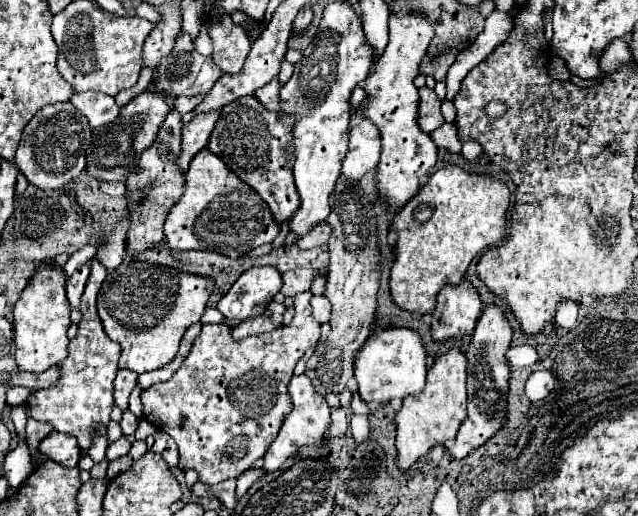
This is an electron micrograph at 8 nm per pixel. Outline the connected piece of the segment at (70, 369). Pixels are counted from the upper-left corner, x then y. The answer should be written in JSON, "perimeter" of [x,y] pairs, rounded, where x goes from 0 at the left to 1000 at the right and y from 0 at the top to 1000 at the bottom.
{"perimeter":[[[144,502],[141,510],[144,510],[144,525],[141,525],[141,537],[138,537],[138,548],[135,548],[132,572],[129,572],[129,591],[125,591],[129,622],[122,626],[119,653],[110,657],[107,692],[91,707],[97,727],[85,750],[60,754],[41,777],[47,789],[50,812],[72,816],[88,835],[116,843],[122,851],[129,878],[135,878],[141,866],[144,820],[169,824],[169,816],[172,816],[172,797],[179,785],[176,738],[182,731],[185,692],[188,692],[188,669],[182,669],[182,661],[176,661],[163,645],[157,614],[150,607],[150,572],[154,572],[154,560],[157,560],[169,525],[150,502]]]}

